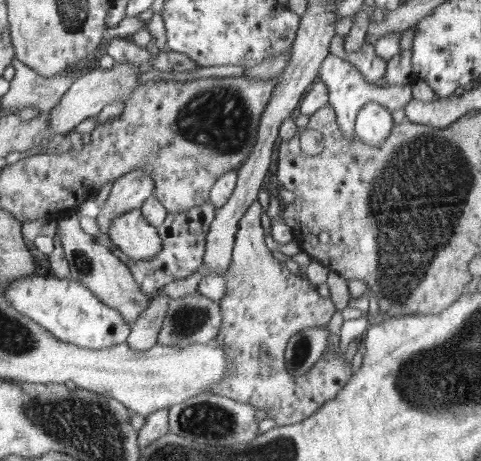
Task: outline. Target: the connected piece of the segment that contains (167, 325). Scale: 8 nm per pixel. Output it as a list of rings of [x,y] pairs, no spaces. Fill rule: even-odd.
[[[198,291],[182,298],[172,298],[168,303],[168,310],[166,310],[159,344],[168,345],[168,347],[190,347],[196,343],[206,345],[216,339],[223,320],[222,305],[212,301],[210,297],[201,295]]]

